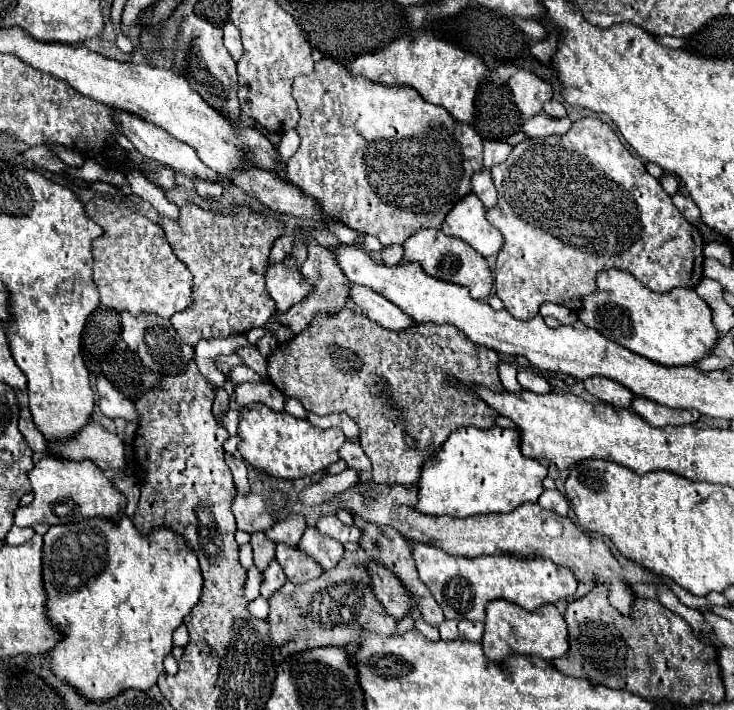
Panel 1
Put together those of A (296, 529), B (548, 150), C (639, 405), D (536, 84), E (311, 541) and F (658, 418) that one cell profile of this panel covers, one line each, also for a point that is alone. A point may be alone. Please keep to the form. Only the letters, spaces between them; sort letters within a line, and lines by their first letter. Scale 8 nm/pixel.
A
B
C F
D
E

